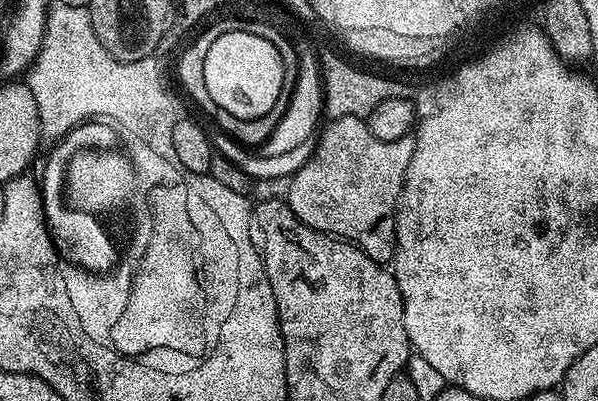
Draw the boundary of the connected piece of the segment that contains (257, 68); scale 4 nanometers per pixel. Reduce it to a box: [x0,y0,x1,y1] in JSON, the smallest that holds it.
[205,31,283,119]

